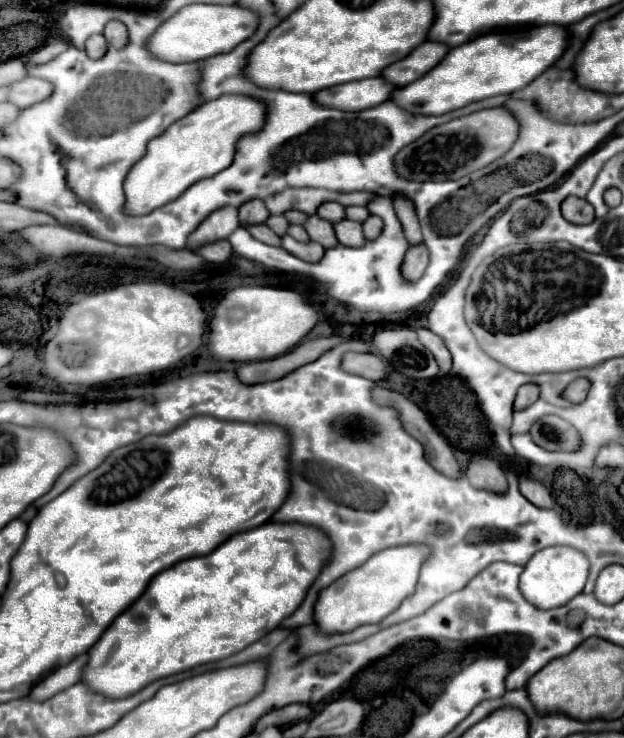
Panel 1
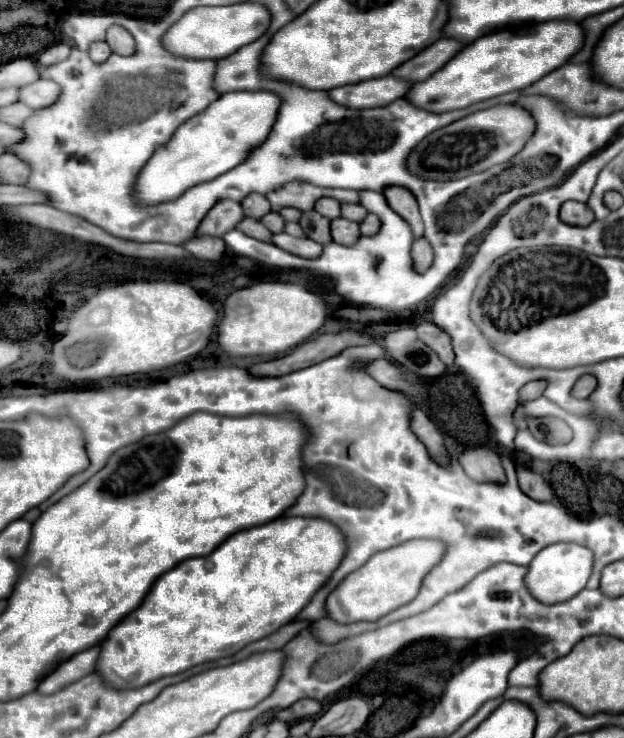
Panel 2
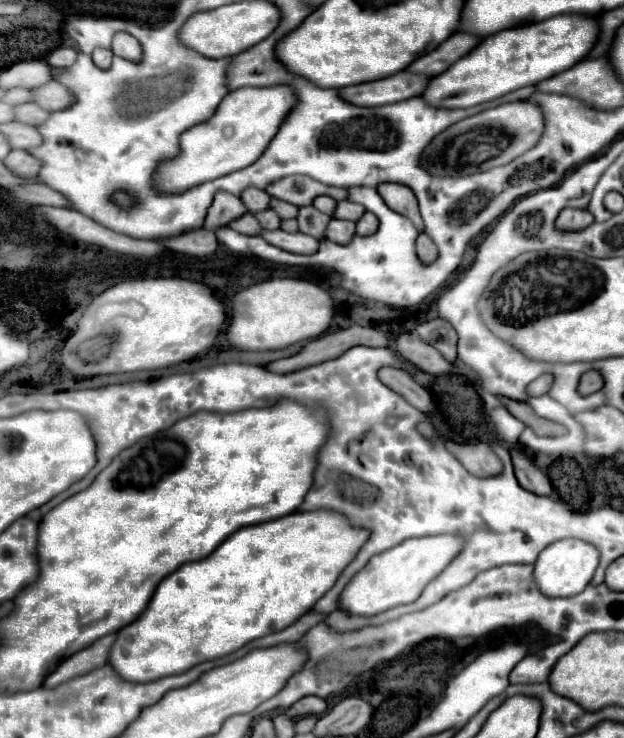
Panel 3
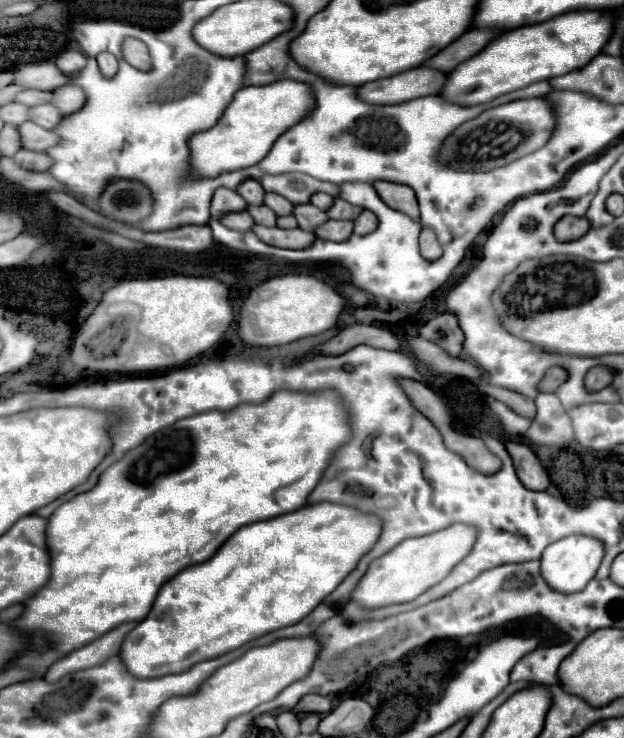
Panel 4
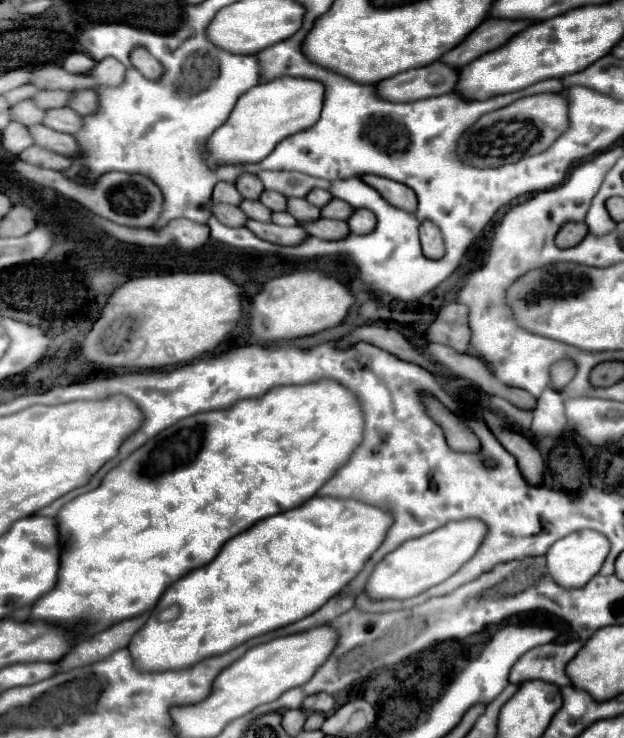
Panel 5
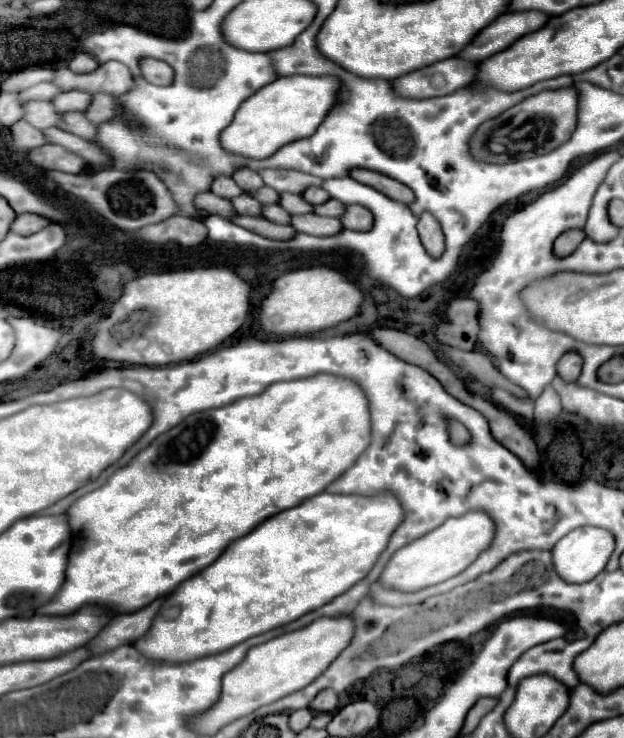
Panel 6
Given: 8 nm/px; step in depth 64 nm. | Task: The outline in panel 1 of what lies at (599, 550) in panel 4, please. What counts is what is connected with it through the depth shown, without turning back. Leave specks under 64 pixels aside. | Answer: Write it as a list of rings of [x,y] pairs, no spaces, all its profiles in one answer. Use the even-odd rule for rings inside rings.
[[[572,546],[544,548],[536,552],[530,558],[530,562],[524,566],[524,572],[520,576],[520,592],[530,604],[536,604],[536,608],[542,608],[542,610],[564,606],[568,600],[572,600],[576,594],[584,590],[588,568],[590,568],[590,562],[586,554]]]

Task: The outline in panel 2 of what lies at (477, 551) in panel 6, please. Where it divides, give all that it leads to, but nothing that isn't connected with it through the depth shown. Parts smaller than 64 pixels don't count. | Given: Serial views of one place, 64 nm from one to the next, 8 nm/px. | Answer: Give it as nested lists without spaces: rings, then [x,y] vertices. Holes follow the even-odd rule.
[[[408,540],[400,546],[374,554],[362,568],[348,574],[344,582],[328,596],[328,616],[340,624],[368,620],[374,622],[388,612],[412,602],[426,574],[440,564],[446,554],[442,540]]]

